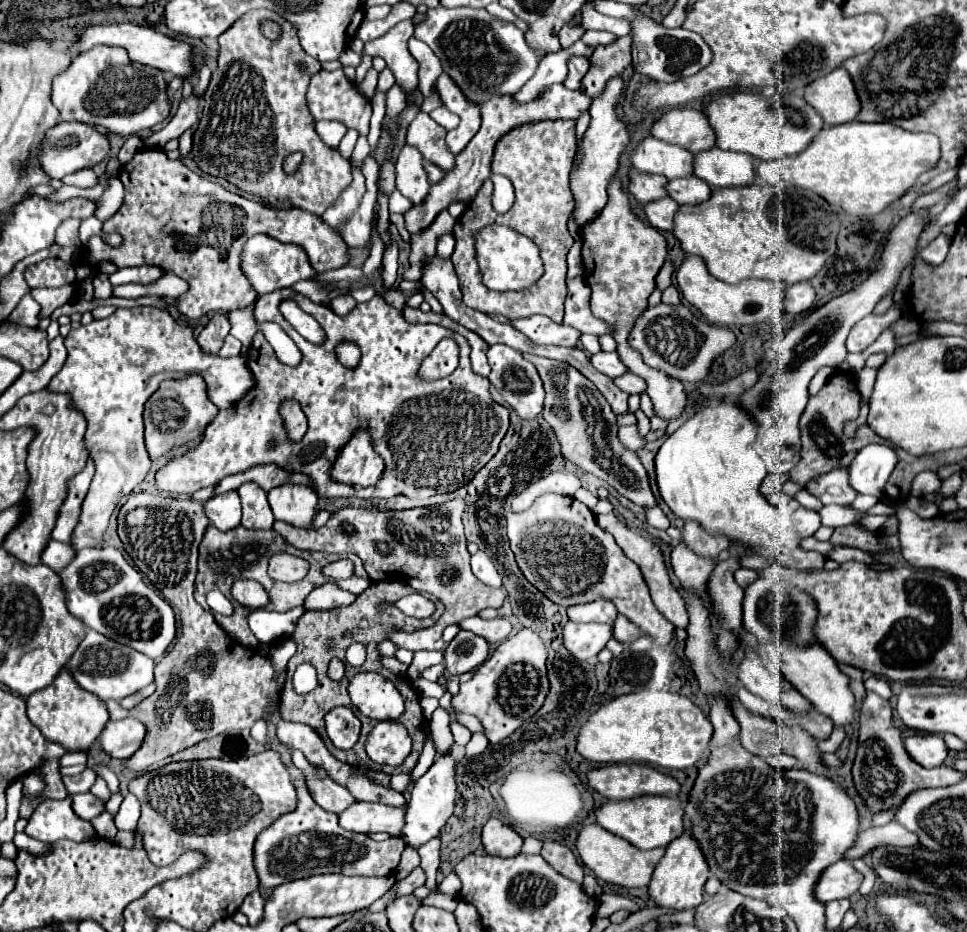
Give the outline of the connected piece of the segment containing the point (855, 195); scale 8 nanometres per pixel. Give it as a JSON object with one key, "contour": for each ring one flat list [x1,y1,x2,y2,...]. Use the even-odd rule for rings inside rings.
{"contour":[[854,120,838,126,824,126,804,152,782,160,760,162,756,174,766,184,772,184,772,176,776,176,798,188,812,190,846,214,870,216,880,214,908,192,916,184,916,178,938,162,938,154,940,140,934,134,914,134,890,124]]}

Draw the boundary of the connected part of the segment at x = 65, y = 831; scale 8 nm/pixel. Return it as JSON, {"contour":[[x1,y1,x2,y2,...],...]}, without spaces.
{"contour":[[46,800,42,802,28,820,26,834,30,838,42,842,58,842,58,840,74,840,84,842,96,836,96,830,90,822,78,818,72,810,72,800]]}

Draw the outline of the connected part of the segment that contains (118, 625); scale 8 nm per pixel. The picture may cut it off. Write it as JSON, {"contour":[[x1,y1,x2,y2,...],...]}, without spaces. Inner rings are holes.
{"contour":[[104,546,76,552,70,566,60,572,60,578,68,612,80,618,86,628,122,642,154,660,160,658,174,640,174,610,156,588,142,580,142,576,124,560,116,548]]}

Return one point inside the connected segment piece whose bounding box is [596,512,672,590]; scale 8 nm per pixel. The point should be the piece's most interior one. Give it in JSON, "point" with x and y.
{"point":[646,554]}

